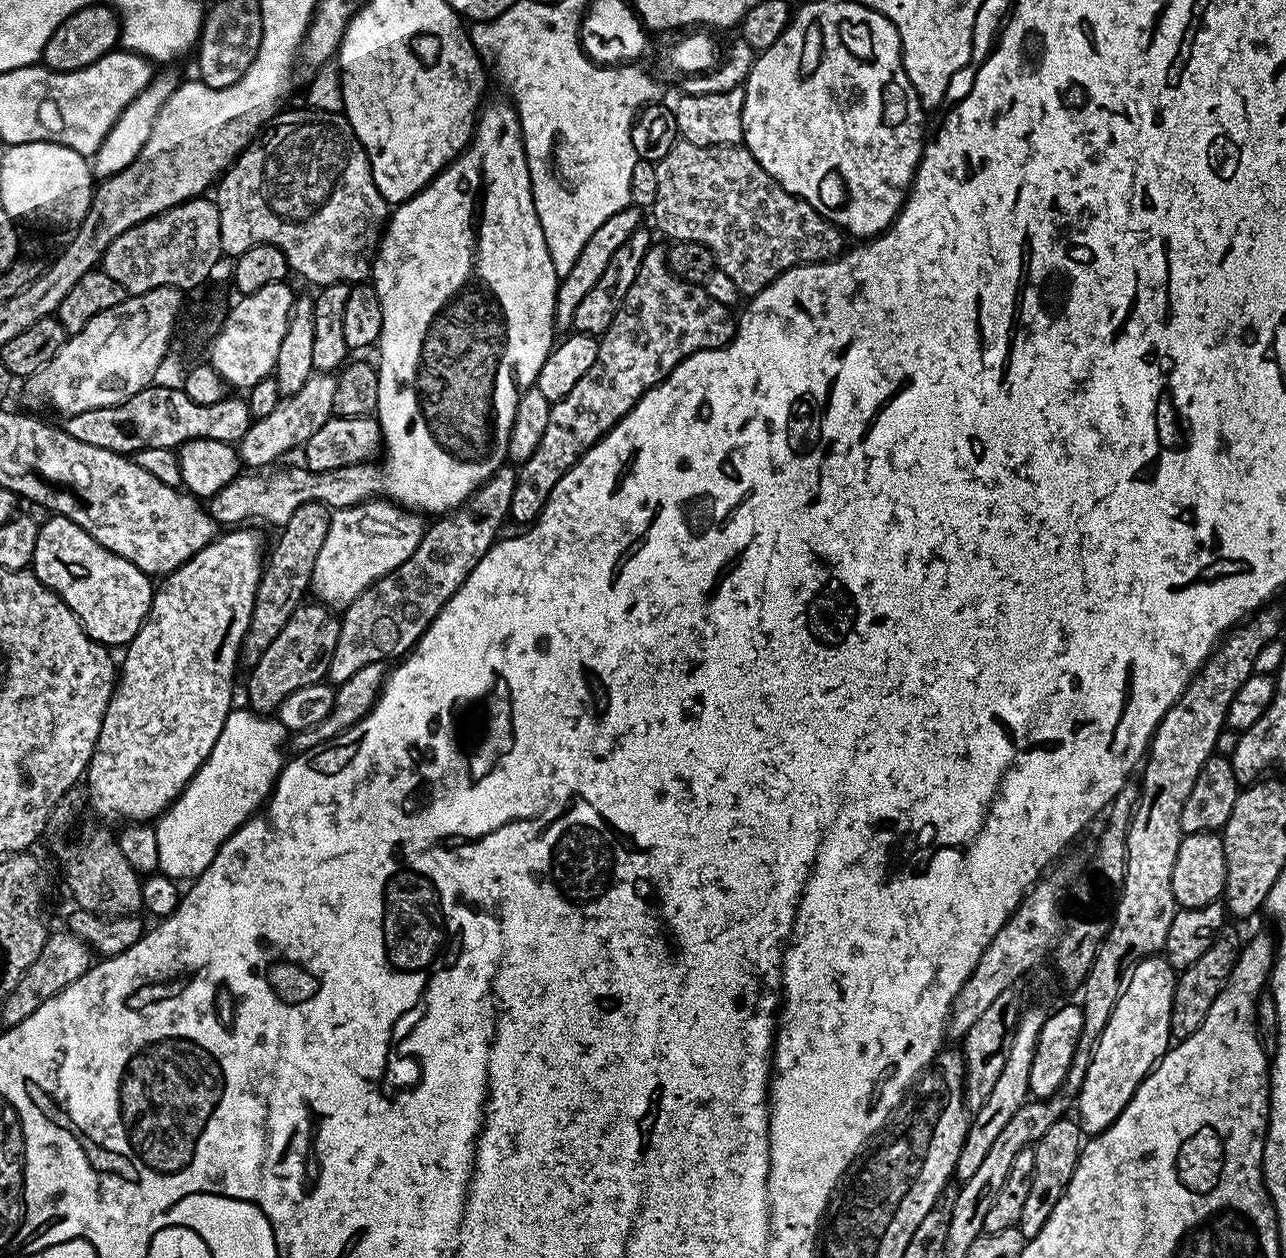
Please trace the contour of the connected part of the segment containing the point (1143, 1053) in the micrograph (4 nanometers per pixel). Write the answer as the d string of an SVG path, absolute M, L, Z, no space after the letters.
M1163 954L1148 956L1132 967L1127 984L1124 985L1122 998L1118 998L1118 1006L1114 1006L1114 1014L1110 1014L1110 1022L1106 1022L1106 1030L1102 1030L1102 1038L1098 1038L1098 1046L1092 1055L1090 1070L1086 1070L1086 1078L1082 1082L1082 1090L1075 1101L1075 1111L1080 1111L1078 1123L1085 1133L1099 1134L1122 1114L1122 1110L1130 1102L1130 1098L1138 1090L1138 1086L1156 1067L1156 1061L1170 1047L1170 1010L1176 989L1177 971Z

